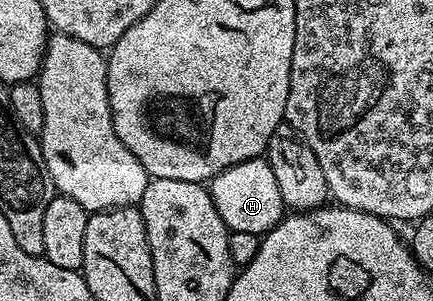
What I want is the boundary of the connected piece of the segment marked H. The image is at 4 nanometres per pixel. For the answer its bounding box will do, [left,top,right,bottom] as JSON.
[210,156,286,235]

